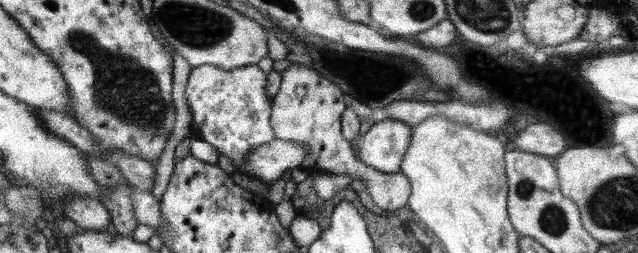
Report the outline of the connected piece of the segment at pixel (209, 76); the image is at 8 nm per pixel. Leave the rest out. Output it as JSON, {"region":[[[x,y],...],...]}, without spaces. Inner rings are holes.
{"region":[[[210,64],[192,67],[187,79],[185,100],[193,116],[193,135],[209,142],[219,154],[232,160],[236,168],[245,166],[247,154],[253,148],[276,139],[270,121],[272,97],[267,94],[267,75],[256,64],[232,69],[222,69]]]}

